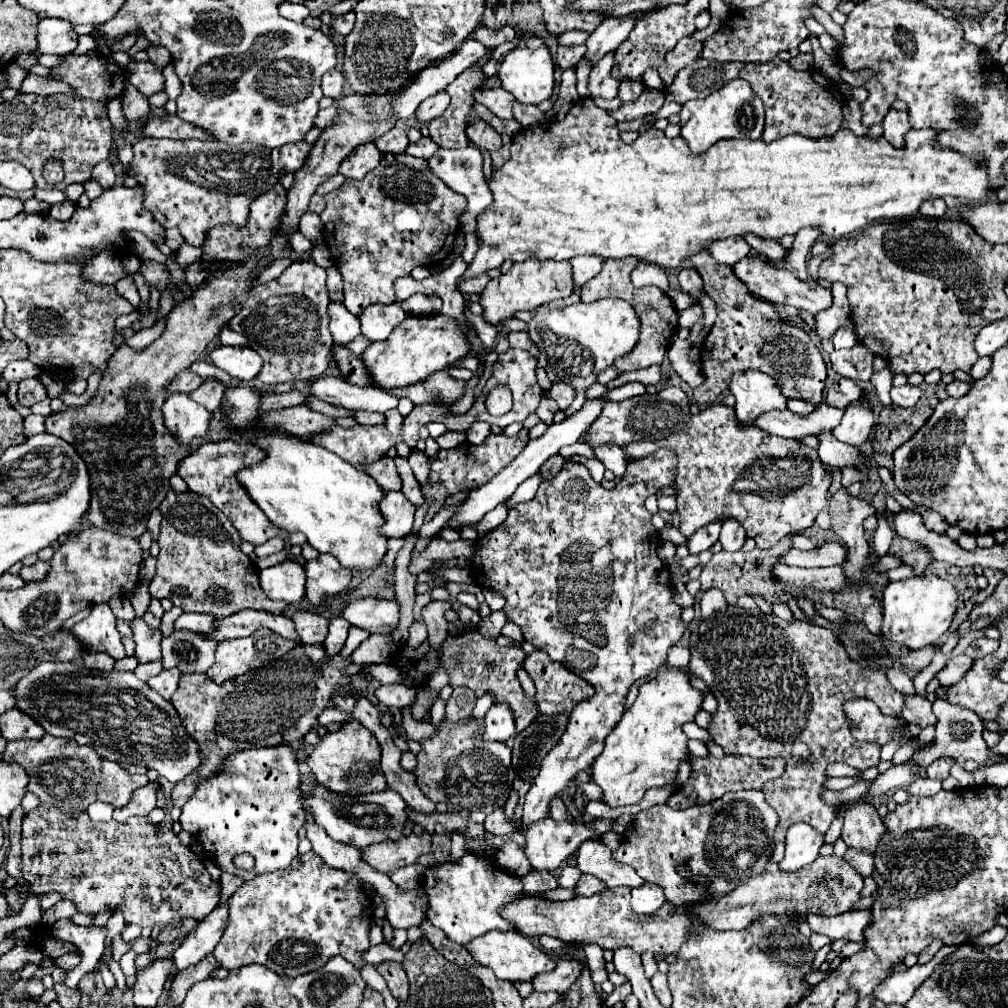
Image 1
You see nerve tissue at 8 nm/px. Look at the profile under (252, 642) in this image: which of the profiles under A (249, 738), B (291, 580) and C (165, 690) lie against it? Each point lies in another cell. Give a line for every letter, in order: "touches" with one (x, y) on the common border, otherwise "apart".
A: touches (249, 671)
B: apart
C: apart

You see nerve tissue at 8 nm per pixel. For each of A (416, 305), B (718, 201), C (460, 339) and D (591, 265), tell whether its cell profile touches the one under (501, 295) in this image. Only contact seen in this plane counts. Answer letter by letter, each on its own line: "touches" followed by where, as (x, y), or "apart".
A: apart
B: touches (541, 259)
C: apart
D: touches (572, 275)

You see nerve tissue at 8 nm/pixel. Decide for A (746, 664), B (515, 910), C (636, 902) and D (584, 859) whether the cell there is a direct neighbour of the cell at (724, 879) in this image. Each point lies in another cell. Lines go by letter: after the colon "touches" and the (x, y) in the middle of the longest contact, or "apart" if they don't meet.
A: touches (775, 825)
B: touches (675, 906)
C: touches (661, 888)
D: touches (628, 865)

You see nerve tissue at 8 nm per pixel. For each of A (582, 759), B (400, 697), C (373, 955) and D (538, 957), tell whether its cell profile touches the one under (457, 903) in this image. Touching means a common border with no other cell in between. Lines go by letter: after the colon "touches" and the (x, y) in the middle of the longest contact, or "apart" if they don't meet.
A: apart
B: apart
C: apart
D: touches (487, 932)

